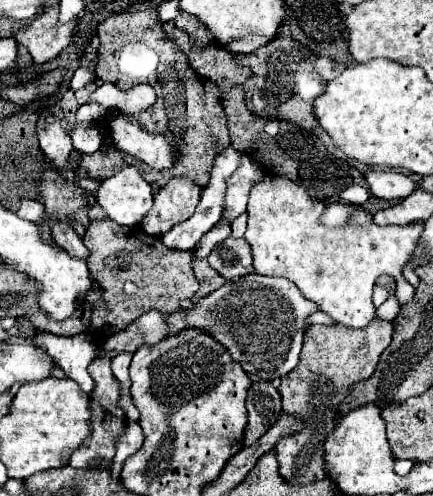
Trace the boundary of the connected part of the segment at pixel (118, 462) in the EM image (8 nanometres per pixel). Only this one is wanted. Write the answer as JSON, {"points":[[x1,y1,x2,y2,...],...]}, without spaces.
{"points":[[128,420,124,434,116,442,116,456,114,456,114,462,112,462,112,468,110,468,112,478,120,476,126,458,132,456,140,446,142,446,142,428,136,422]]}

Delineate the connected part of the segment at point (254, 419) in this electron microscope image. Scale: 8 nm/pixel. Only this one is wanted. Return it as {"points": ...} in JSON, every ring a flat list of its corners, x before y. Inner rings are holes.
{"points":[[252,382,246,396,248,424,244,430,244,446,252,446,282,414,280,394,270,382]]}

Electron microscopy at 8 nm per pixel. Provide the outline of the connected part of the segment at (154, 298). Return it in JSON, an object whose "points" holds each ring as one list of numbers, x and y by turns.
{"points":[[110,218,92,220,82,240,92,252,88,258,90,278,104,288,104,300,110,304,104,328,94,334,98,344,152,308,164,314,182,310,200,286,192,274,192,252,168,250,158,236,148,236,138,226,126,228]]}

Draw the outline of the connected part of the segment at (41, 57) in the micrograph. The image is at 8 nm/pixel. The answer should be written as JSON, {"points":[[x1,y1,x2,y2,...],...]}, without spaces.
{"points":[[46,8,44,14,38,16,30,26,14,34,14,38,28,48,30,56,37,64,56,58,72,42,76,22,56,26,56,18,58,8]]}

